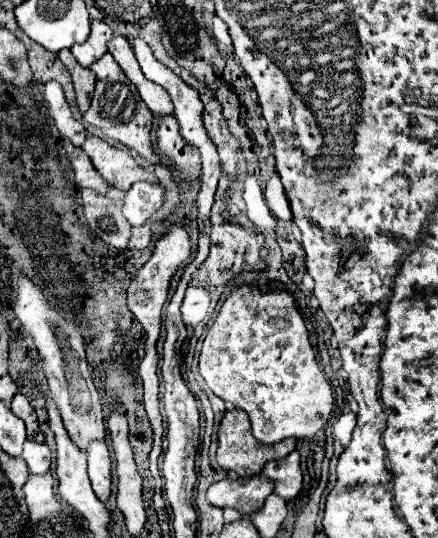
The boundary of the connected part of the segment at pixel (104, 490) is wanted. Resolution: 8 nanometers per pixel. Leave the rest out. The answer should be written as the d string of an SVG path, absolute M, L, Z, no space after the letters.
M93 441L87 451L89 457L89 477L93 483L93 491L101 503L109 501L111 495L111 457L109 449L101 441Z

